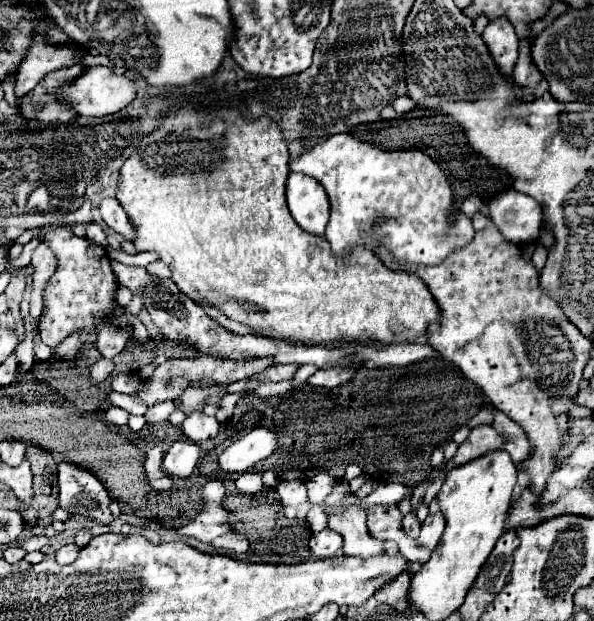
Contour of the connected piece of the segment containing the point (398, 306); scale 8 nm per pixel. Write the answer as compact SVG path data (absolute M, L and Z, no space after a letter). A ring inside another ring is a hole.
M177 106L175 116L167 118L155 132L147 134L139 148L125 160L119 182L117 182L117 200L129 216L129 222L135 230L133 246L137 252L155 252L161 262L165 262L171 270L173 282L179 286L183 294L187 294L199 306L213 306L219 308L227 318L249 326L255 334L265 334L273 338L289 338L297 342L357 342L367 344L369 340L379 344L403 344L403 342L417 342L419 338L427 336L431 324L441 320L441 310L425 282L417 274L409 272L395 272L389 270L375 254L369 250L357 250L353 258L331 258L329 242L325 238L313 238L305 234L291 218L286 201L286 184L289 176L289 152L287 142L277 124L269 122L269 118L249 120L237 112L225 112L221 120L213 120L211 124L201 124L195 116L191 106Z

